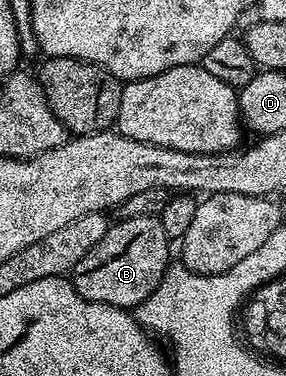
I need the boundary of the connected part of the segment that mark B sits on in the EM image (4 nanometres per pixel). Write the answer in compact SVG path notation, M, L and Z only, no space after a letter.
M156 215L125 218L116 223L116 226L115 223L108 225L105 236L101 236L101 240L97 240L81 260L77 260L69 280L85 300L134 308L150 296L157 284L161 284L172 261L173 242L167 237L165 228L161 228L161 220Z

